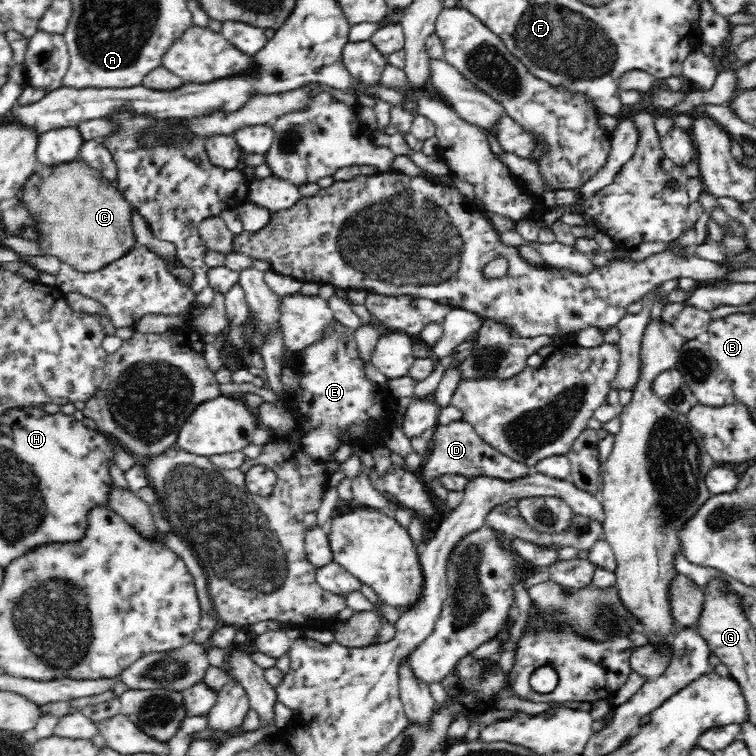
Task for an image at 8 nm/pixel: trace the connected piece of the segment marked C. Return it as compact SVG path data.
M78 160L60 166L43 166L22 188L18 202L20 201L25 202L25 207L35 220L35 227L41 236L37 244L44 254L57 256L80 272L99 271L137 246L131 219L133 208L122 196L116 182L104 179L100 172Z

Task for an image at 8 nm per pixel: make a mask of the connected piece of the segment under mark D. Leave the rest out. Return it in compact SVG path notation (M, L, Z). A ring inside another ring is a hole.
M464 420L450 422L447 425L438 425L434 429L433 438L429 443L429 451L419 468L420 477L428 489L431 489L431 481L443 474L462 475L466 478L477 476L489 476L502 480L514 480L528 476L534 471L527 464L512 460L511 457L492 448L474 430L474 427Z

